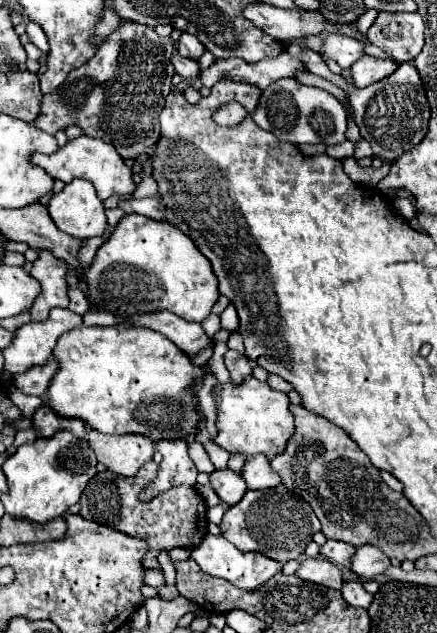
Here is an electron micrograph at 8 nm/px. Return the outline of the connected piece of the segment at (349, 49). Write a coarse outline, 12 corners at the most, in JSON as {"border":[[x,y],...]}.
{"border":[[331,33],[319,53],[343,69],[365,57],[367,41]]}

